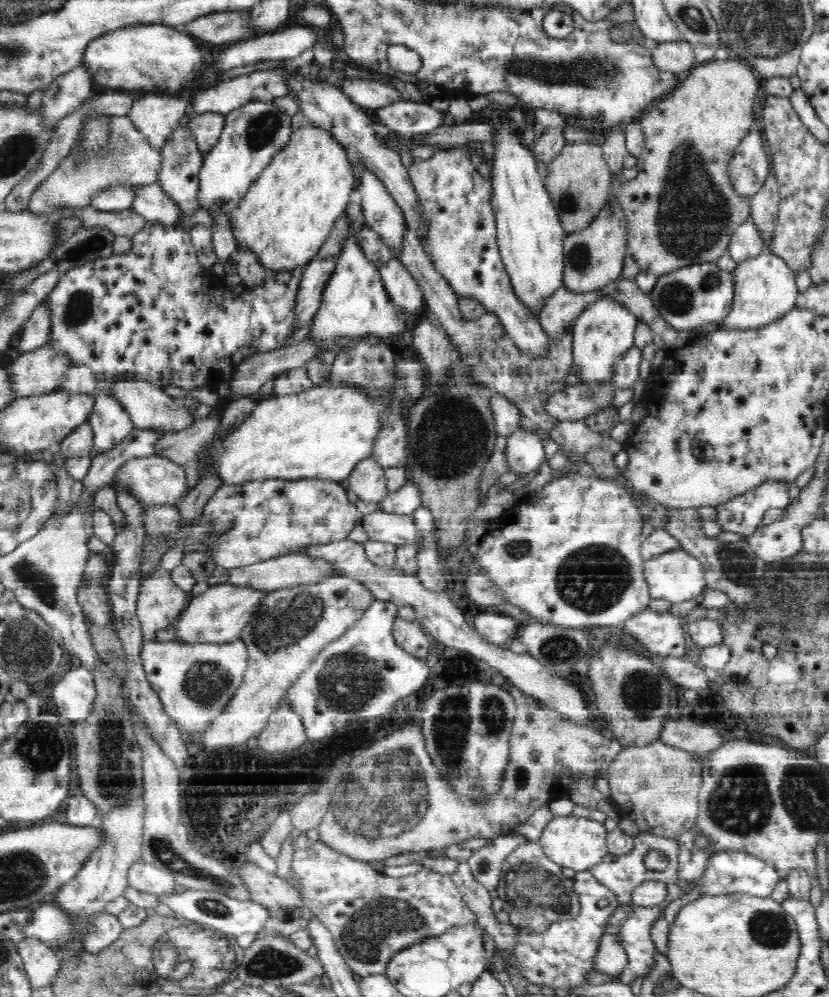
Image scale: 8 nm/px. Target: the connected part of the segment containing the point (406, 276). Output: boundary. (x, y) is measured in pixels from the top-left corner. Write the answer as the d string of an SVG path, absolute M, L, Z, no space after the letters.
M396 259L379 268L392 304L398 304L404 312L416 312L425 306L424 295L416 279Z

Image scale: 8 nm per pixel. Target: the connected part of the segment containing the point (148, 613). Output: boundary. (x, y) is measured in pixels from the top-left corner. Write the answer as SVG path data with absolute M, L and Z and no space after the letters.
M162 567L152 570L151 575L141 582L136 612L142 625L143 639L145 641L155 640L155 634L158 630L166 628L166 626L170 626L170 624L174 624L178 620L186 608L186 595L187 592L176 586L170 573L165 573Z

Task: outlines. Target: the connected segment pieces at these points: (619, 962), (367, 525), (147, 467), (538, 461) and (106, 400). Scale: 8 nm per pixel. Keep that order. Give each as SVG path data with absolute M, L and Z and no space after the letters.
M617 933L604 934L603 939L600 940L599 954L594 960L596 971L619 977L627 967L629 959Z
M380 509L364 514L361 522L368 538L372 540L390 543L396 548L404 543L412 543L416 547L416 552L419 549L420 535L412 516L389 514Z
M154 454L153 456L134 458L127 461L117 472L113 480L112 487L125 488L129 490L135 498L138 498L145 505L171 505L176 506L181 499L185 498L186 472L185 468L171 462L168 458L163 458Z
M520 428L507 437L505 450L510 471L519 476L528 475L546 463L544 442L534 428Z
M97 381L95 405L87 420L93 430L93 447L104 453L114 449L135 426L125 408L111 395L109 383Z

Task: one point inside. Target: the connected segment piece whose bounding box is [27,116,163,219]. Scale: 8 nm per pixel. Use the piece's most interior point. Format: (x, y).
(132, 159)

